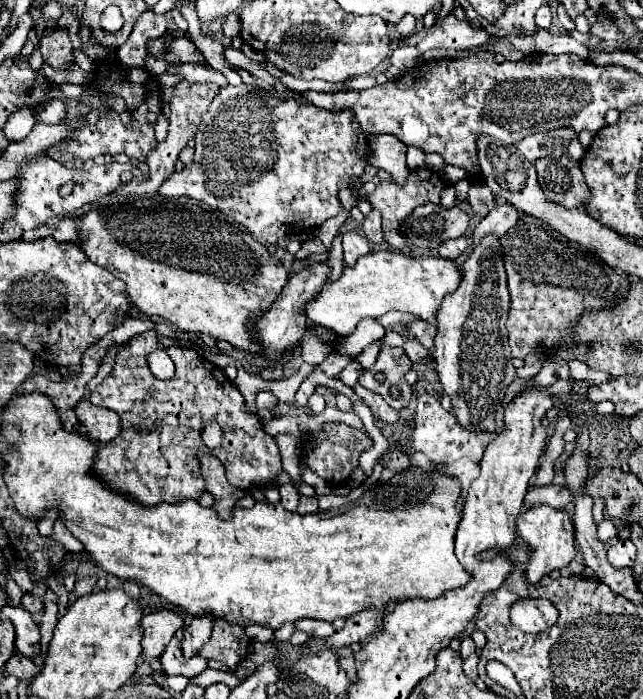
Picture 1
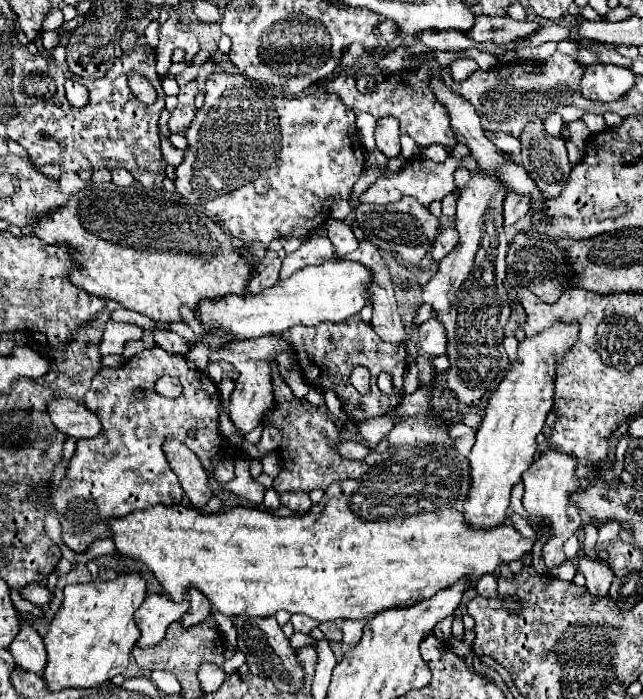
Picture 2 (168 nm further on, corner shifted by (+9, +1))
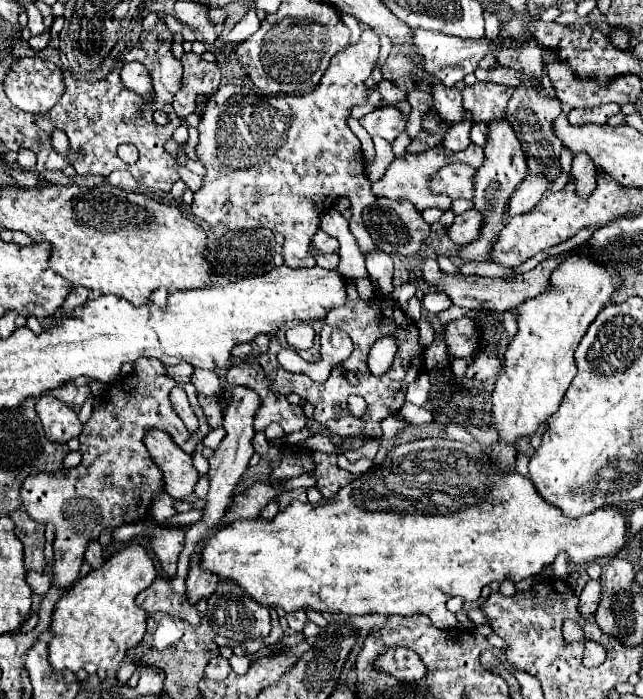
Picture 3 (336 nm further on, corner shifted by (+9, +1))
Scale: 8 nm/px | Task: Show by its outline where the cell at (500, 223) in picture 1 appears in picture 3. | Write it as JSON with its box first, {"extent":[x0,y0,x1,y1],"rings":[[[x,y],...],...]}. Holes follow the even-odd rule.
{"extent":[508,174,548,216],"rings":[[[528,174],[522,180],[522,184],[514,190],[512,198],[508,200],[508,214],[518,216],[530,212],[538,204],[546,188],[548,188],[548,180],[542,174]]]}

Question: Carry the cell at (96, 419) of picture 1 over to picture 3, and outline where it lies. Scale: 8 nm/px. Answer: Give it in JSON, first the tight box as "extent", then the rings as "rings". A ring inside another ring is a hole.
{"extent":[36,394,84,442],"rings":[[[44,394],[38,398],[36,412],[42,420],[48,440],[52,442],[68,442],[70,438],[78,438],[82,434],[84,426],[78,420],[78,414],[52,394]]]}

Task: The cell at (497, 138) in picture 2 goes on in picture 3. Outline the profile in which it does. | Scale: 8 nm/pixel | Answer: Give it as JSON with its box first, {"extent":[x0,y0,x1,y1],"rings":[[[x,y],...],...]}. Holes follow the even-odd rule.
{"extent":[470,122,488,148],"rings":[[[474,122],[472,124],[472,136],[470,136],[470,140],[472,140],[472,144],[484,148],[486,142],[488,142],[488,126],[482,124],[482,122]]]}

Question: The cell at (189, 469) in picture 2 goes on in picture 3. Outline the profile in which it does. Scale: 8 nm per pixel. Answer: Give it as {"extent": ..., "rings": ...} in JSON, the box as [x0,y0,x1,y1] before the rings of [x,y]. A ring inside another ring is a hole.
{"extent":[144,430,200,500],"rings":[[[150,430],[144,444],[156,466],[164,472],[166,492],[176,500],[190,498],[200,478],[192,464],[192,456],[184,454],[184,450],[180,450],[180,446],[162,430]]]}

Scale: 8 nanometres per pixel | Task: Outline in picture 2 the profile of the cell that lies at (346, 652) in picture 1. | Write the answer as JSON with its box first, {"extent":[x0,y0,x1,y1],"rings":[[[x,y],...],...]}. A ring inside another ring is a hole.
{"extent":[289,632,316,649],"rings":[[[295,632],[289,639],[290,644],[295,649],[300,649],[303,646],[312,646],[315,648],[316,641],[310,636],[302,634],[301,632]]]}

